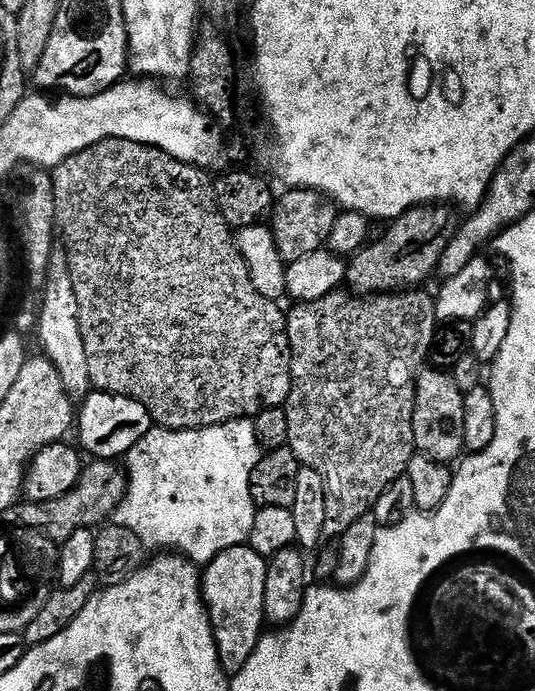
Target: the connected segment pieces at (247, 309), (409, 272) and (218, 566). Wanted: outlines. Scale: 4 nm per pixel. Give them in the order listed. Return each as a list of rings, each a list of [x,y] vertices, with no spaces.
[[[103,140],[66,162],[51,173],[55,191],[56,221],[59,231],[64,231],[68,243],[68,268],[72,271],[74,299],[80,307],[82,338],[86,342],[86,358],[90,362],[93,389],[113,392],[136,400],[151,414],[161,428],[185,432],[187,428],[205,428],[225,424],[231,420],[254,418],[262,410],[278,408],[288,403],[292,389],[292,351],[288,341],[288,318],[277,301],[267,300],[254,286],[250,270],[236,245],[233,229],[220,212],[218,192],[214,180],[205,169],[194,164],[183,164],[170,154],[149,144],[129,140]]]
[[[421,206],[403,212],[385,227],[388,229],[377,240],[375,237],[347,261],[347,287],[361,298],[381,292],[419,289],[423,285],[420,283],[430,279],[432,271],[434,274],[440,267],[450,236],[451,211],[448,206]]]
[[[239,544],[230,550],[222,550],[210,561],[202,572],[202,591],[204,603],[208,606],[208,614],[212,618],[212,630],[216,634],[216,645],[220,647],[220,661],[229,673],[235,674],[250,658],[250,654],[256,649],[262,633],[266,628],[264,618],[264,603],[266,602],[266,570],[268,560],[248,547],[247,544]]]

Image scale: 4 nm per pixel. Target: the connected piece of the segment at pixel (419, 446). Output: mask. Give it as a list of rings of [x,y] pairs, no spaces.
[[[435,366],[421,368],[416,378],[414,402],[414,442],[419,455],[428,456],[440,464],[447,465],[461,459],[465,451],[464,396],[464,391],[458,386],[451,371]]]

